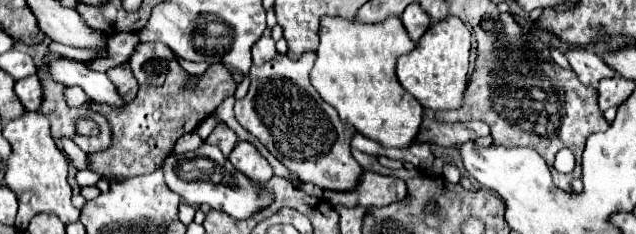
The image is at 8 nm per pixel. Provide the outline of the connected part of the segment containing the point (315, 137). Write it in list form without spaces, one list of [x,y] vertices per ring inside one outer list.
[[[307,51],[297,61],[287,55],[277,55],[265,65],[253,65],[249,69],[249,91],[235,103],[235,119],[245,131],[257,137],[271,155],[295,171],[303,183],[347,193],[359,185],[365,173],[349,151],[351,137],[357,131],[353,125],[339,121],[337,111],[327,105],[309,83],[315,57],[315,51]]]

